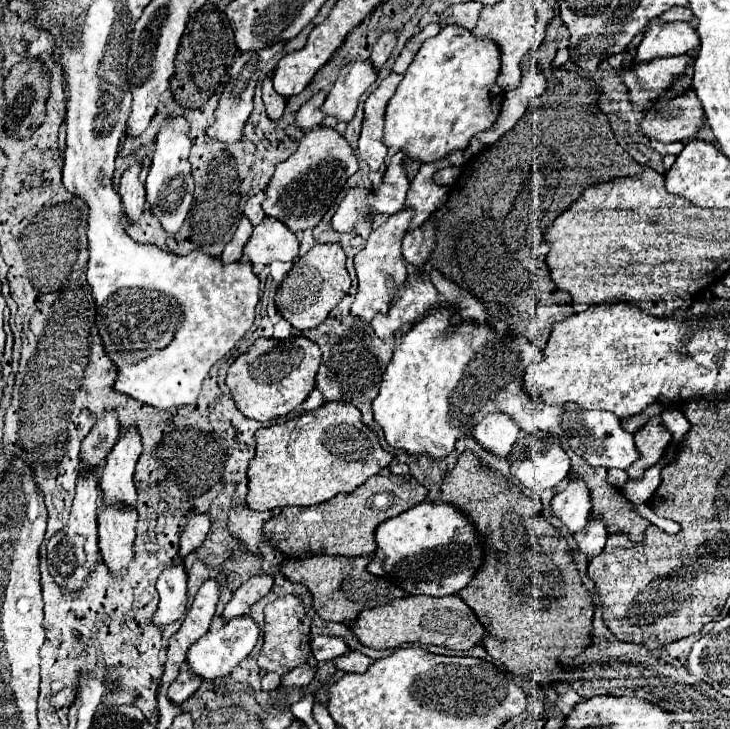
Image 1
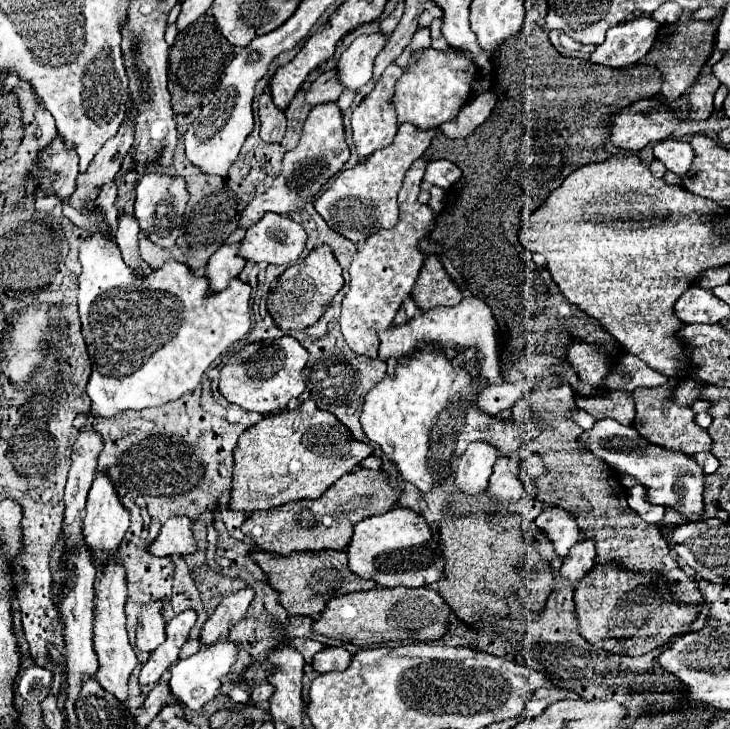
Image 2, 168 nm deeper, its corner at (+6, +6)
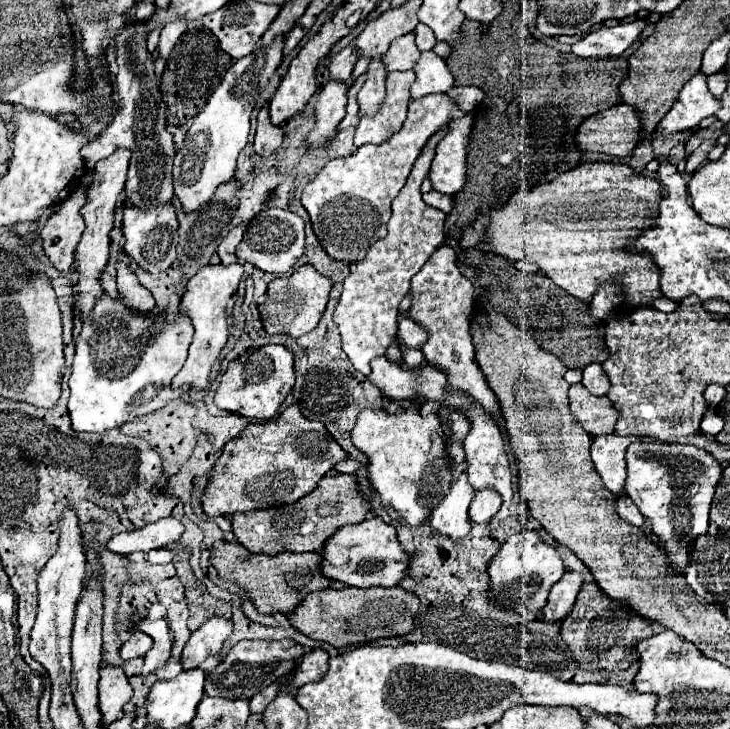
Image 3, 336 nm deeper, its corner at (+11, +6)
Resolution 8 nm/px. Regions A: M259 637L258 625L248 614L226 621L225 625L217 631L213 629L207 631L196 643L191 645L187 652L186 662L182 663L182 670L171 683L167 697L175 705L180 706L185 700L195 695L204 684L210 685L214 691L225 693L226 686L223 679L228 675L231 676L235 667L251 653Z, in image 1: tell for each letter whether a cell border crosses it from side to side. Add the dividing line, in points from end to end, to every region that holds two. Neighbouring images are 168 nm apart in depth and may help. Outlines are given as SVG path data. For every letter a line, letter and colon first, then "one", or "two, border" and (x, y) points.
A: two, border (186, 661), (188, 670), (204, 683)

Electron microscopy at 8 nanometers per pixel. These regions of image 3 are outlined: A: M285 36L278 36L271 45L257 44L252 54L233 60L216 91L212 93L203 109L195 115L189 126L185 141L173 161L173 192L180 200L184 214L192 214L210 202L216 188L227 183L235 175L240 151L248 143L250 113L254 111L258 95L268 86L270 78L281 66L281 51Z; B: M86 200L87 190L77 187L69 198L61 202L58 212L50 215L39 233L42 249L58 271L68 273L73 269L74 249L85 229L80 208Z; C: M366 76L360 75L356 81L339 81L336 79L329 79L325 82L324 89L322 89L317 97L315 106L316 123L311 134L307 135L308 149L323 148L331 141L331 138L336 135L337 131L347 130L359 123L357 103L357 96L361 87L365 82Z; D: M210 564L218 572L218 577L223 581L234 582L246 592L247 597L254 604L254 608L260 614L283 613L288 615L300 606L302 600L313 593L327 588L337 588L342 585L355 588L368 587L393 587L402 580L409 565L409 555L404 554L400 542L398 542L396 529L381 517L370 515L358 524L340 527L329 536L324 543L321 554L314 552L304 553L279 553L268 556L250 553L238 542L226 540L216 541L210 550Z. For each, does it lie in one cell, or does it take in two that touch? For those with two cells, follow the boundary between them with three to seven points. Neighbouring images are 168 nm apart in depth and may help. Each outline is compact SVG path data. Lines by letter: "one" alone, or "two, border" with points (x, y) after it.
A: one
B: one
C: two, border (352, 83), (347, 91), (346, 112), (338, 122), (337, 130)
D: two, border (321, 554), (319, 571), (327, 578), (334, 580), (338, 585)

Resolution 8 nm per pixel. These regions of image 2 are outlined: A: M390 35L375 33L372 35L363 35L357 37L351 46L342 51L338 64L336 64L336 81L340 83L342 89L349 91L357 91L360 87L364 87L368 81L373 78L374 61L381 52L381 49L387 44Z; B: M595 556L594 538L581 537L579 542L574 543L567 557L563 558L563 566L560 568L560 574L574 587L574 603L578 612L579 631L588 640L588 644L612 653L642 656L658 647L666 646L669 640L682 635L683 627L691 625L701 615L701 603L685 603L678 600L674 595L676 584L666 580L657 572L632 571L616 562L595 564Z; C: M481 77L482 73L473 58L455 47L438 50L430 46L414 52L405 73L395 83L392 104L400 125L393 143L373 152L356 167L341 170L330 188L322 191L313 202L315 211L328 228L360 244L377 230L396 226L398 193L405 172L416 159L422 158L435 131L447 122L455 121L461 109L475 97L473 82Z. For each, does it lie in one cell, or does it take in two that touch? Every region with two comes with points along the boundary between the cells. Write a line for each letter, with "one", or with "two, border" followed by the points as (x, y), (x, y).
A: one
B: two, border (595, 564), (583, 576), (574, 587)
C: two, border (400, 124), (408, 122), (420, 130), (435, 130)

